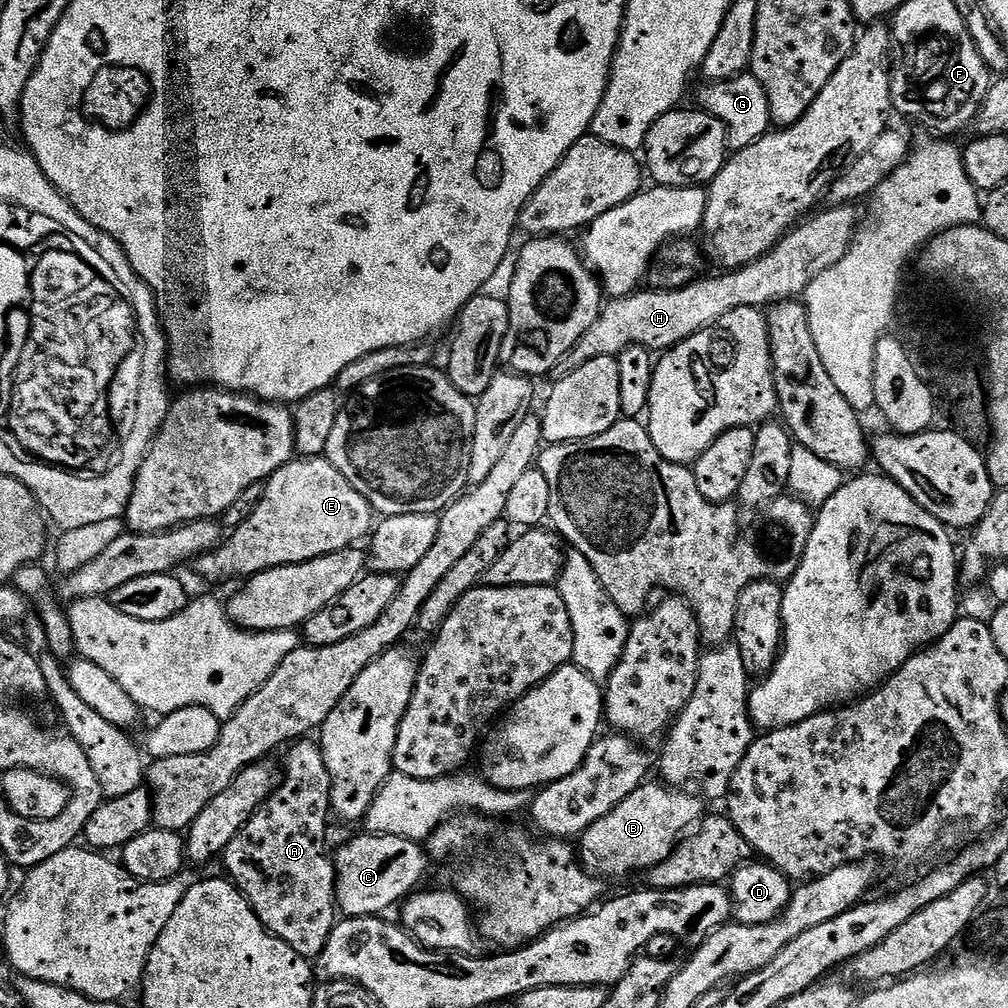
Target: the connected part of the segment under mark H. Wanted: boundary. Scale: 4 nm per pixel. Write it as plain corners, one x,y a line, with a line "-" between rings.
828,206
825,209
825,212
817,211
809,215
787,232
766,255
746,266
716,274
720,276
705,275
681,288
665,290
649,287
648,292
640,290
630,296
609,299
601,307
594,326
590,326
590,330
586,330
586,334
582,334
582,338
578,338
576,345
568,351
568,355
558,362
555,375
561,377
570,374
578,370
578,366
590,362
590,358
617,357
622,350
635,344
641,344
653,353
663,354
675,344
698,334
698,330
718,322
718,318
730,314
730,310
764,310
779,300
803,297
806,286
810,286
818,274
842,262
858,231
855,207

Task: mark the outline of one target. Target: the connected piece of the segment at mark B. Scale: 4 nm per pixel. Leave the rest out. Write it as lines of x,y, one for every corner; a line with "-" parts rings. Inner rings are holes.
652,783
641,784
634,794
618,802
610,814
598,818
598,822
579,837
578,859
593,876
607,881
624,880
635,872
647,873
649,868
671,856
685,833
705,815
706,804
699,795
691,796
691,791

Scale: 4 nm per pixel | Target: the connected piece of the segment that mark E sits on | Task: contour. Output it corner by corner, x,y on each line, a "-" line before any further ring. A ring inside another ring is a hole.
293,458
268,477
258,510
254,510
254,514
250,514
242,526
231,529
226,539
217,544
212,552
200,553
194,561
194,567
204,580
239,581
271,568
306,562
322,554
334,554
343,548
359,545
359,540
363,541
373,527
374,513
367,498
358,494
358,490
346,482
344,475
331,462
326,458

